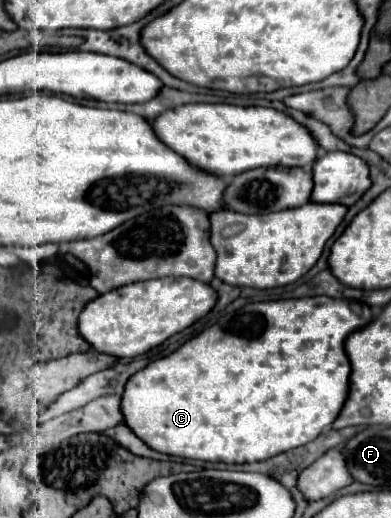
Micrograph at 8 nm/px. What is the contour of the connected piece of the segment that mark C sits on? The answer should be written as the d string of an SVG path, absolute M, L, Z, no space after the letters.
M314 296L314 298L298 298L298 300L268 300L268 302L252 302L240 308L232 316L220 318L216 324L202 330L198 336L188 340L184 346L180 346L176 352L172 352L166 358L158 358L150 362L144 370L138 370L128 380L128 386L122 394L122 414L124 424L152 450L168 454L168 456L180 456L188 460L202 460L202 462L224 462L224 464L246 464L246 462L260 462L268 460L276 454L288 452L296 446L308 444L314 440L326 426L330 426L340 408L344 406L344 400L348 396L348 376L350 376L350 362L344 352L344 340L352 330L358 330L372 320L372 308L364 304L364 308L358 302L350 300L336 300L328 296Z

